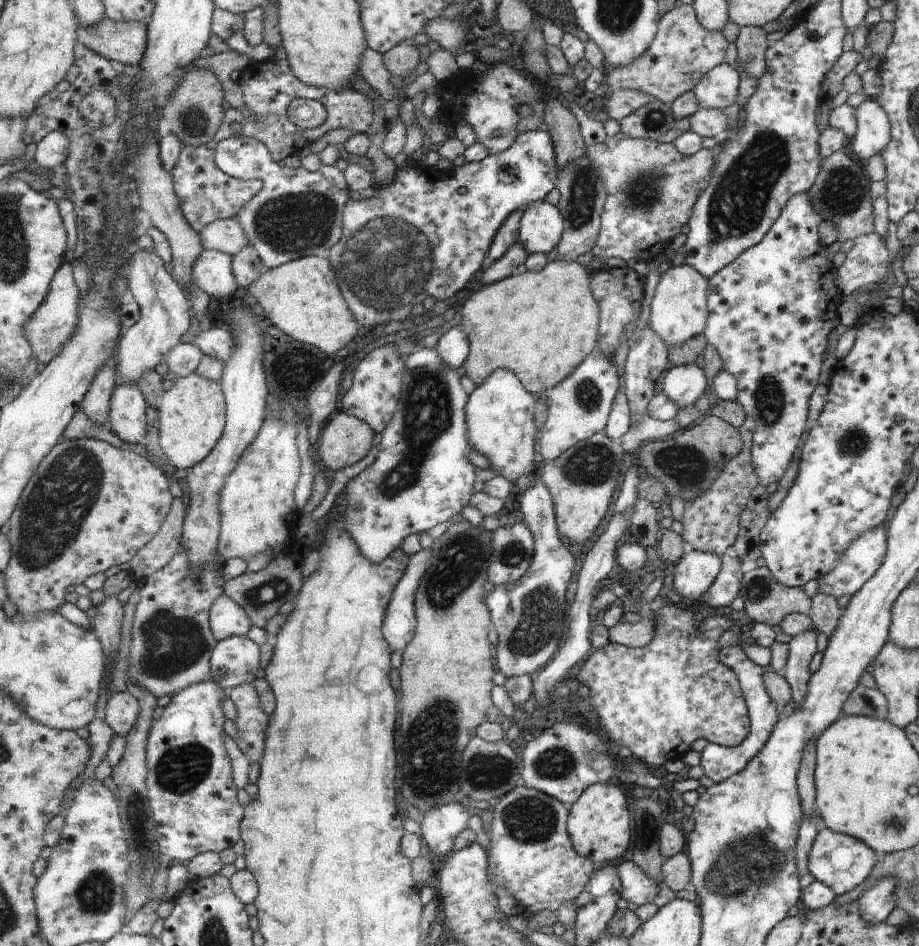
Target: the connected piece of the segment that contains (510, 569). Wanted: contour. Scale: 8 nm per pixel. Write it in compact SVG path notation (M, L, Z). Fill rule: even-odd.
M525 521L516 524L503 523L494 534L494 556L490 566L491 580L495 585L514 584L528 574L536 556L536 537Z

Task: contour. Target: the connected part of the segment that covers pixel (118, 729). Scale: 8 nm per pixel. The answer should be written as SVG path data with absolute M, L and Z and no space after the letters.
M129 690L112 693L106 706L106 722L117 733L127 738L138 724L142 705Z

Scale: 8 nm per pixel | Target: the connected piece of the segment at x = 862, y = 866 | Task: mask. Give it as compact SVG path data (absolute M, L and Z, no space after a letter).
M822 827L808 854L808 872L814 876L815 881L826 884L834 894L842 896L852 892L870 876L878 857L879 854L862 841Z

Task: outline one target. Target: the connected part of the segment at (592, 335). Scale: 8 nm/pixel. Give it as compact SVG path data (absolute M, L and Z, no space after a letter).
M558 259L542 272L527 270L498 284L486 286L468 298L461 313L462 328L474 343L470 360L465 364L466 375L477 386L484 386L486 379L498 370L512 370L535 397L541 397L546 390L556 388L558 384L568 380L601 342L601 303L594 294L589 268L582 266L580 262Z

